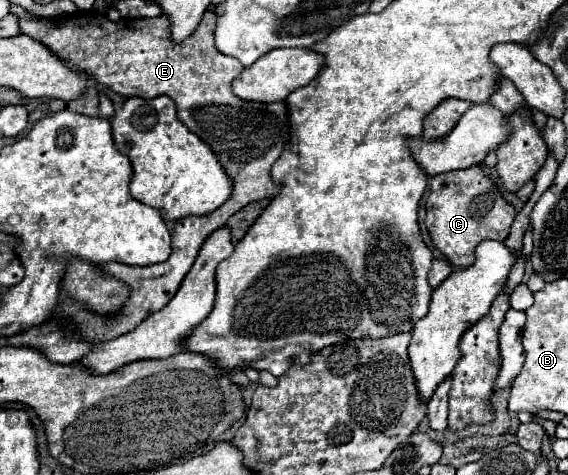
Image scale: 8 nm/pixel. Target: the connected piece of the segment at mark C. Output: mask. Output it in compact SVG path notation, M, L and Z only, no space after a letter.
M483 164L469 166L465 170L437 174L429 180L429 198L425 226L431 234L433 244L441 254L457 268L469 266L475 260L475 246L485 240L505 240L509 228L517 216L515 206L511 206L497 190L495 182L489 178L489 172Z

